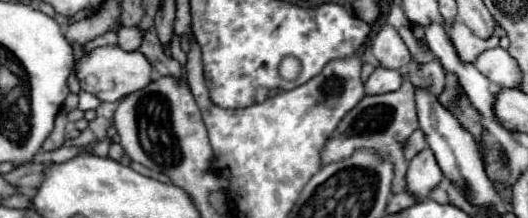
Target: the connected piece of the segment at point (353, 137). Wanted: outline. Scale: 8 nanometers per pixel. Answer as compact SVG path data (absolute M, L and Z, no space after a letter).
M404 71L404 83L398 91L382 93L382 95L366 95L354 109L350 109L340 123L336 125L334 133L330 135L328 143L322 149L322 163L336 163L346 157L350 157L358 149L374 149L380 153L380 157L390 157L390 163L394 167L394 179L392 179L392 193L400 193L406 189L406 169L408 161L404 159L402 147L410 133L418 129L418 115L416 115L416 101L414 101L414 87L408 79L408 73Z

